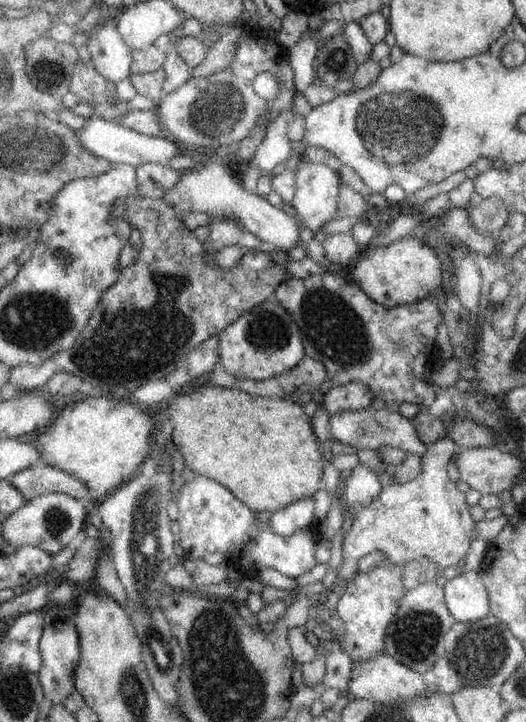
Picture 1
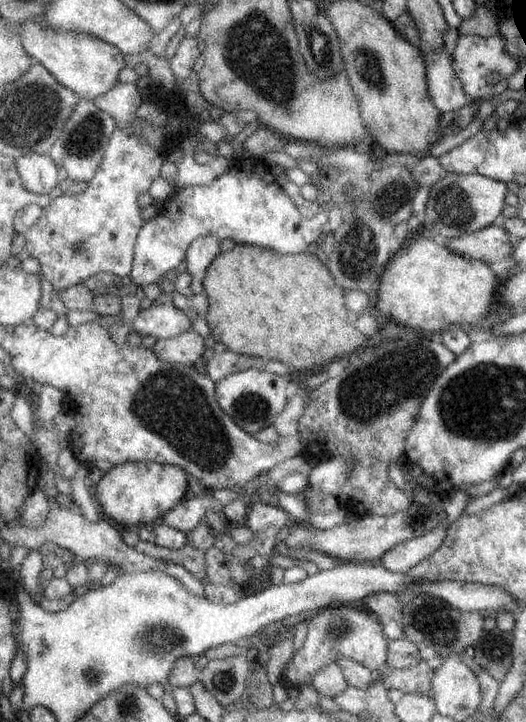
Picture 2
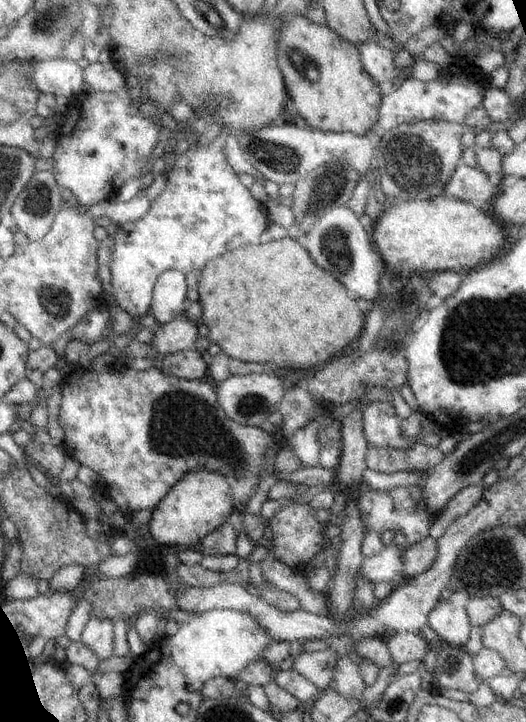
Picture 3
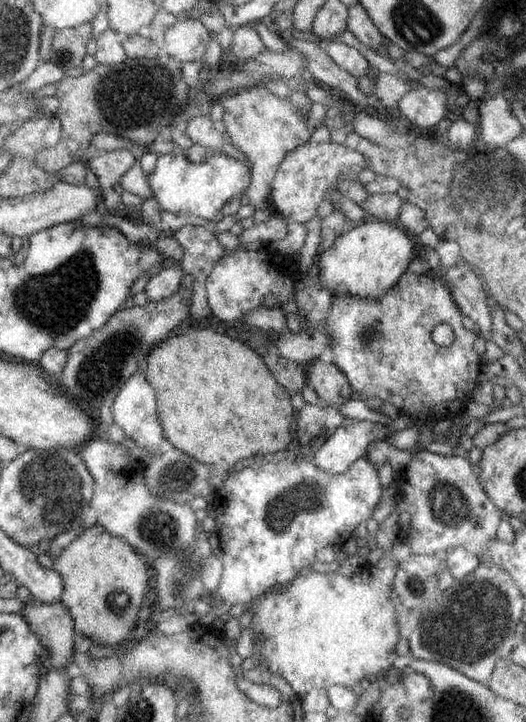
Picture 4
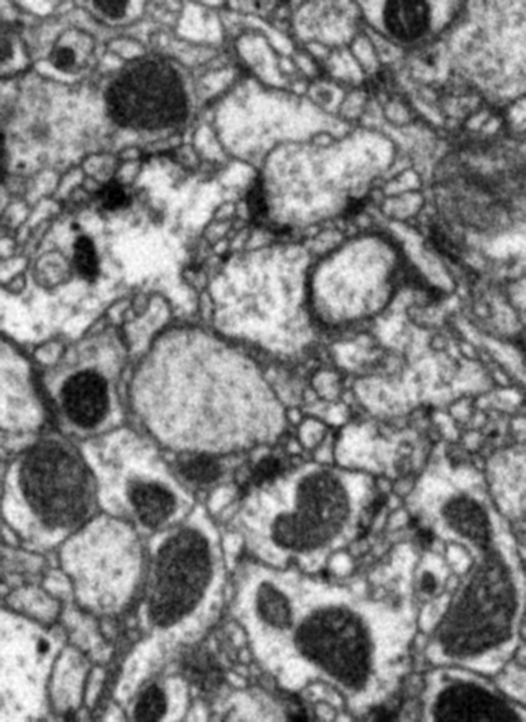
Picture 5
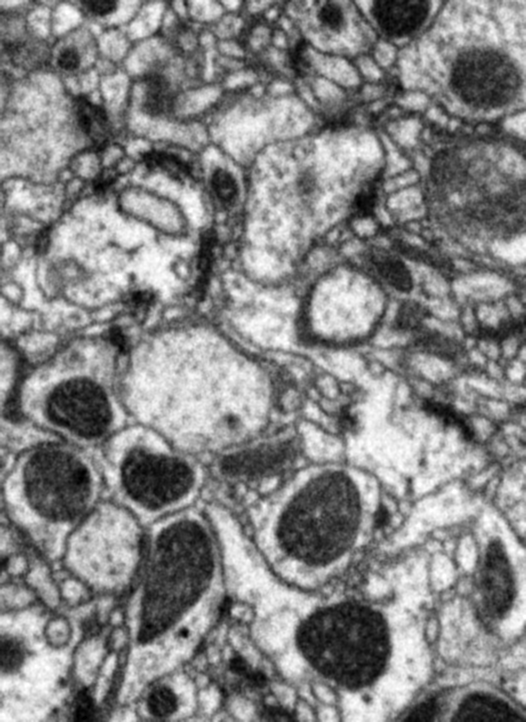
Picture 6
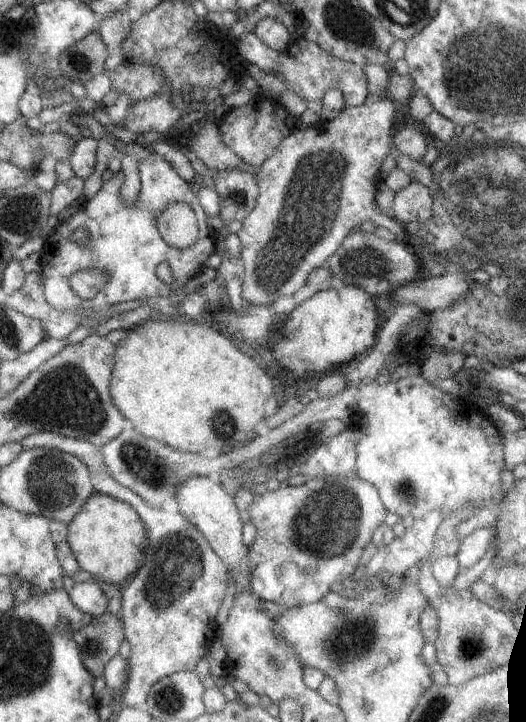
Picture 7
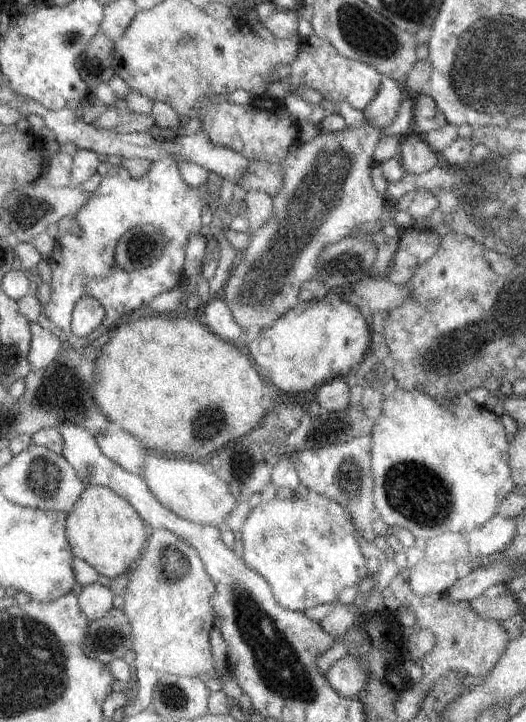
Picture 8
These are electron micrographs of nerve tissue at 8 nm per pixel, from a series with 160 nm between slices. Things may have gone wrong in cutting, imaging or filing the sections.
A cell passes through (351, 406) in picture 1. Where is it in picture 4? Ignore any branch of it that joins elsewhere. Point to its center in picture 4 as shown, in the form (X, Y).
(332, 387)

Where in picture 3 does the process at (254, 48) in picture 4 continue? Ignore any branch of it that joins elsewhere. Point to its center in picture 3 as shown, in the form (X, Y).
(405, 646)

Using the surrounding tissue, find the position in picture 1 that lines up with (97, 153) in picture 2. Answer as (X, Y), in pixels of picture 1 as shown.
(400, 610)

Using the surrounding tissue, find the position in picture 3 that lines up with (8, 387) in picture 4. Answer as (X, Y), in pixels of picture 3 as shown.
(492, 246)

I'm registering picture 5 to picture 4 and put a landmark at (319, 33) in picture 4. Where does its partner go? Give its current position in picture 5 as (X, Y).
(320, 33)

